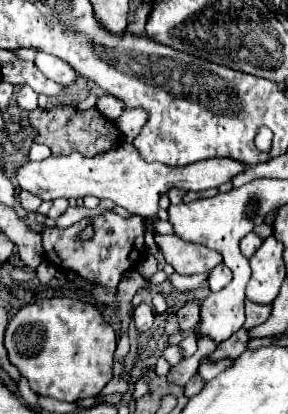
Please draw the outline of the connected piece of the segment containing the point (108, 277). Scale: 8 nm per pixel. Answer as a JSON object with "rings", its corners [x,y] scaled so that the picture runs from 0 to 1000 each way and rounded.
{"rings":[[[361,514],[347,524],[326,524],[319,548],[326,568],[313,582],[271,582],[271,563],[313,543],[313,529],[285,529],[278,539],[208,553],[208,548],[160,548],[146,558],[146,597],[160,611],[160,626],[215,650],[243,650],[271,659],[278,669],[326,679],[354,693],[403,693],[438,655],[472,645],[500,616],[500,558],[493,558],[493,524],[451,524],[431,529],[403,514]]]}

